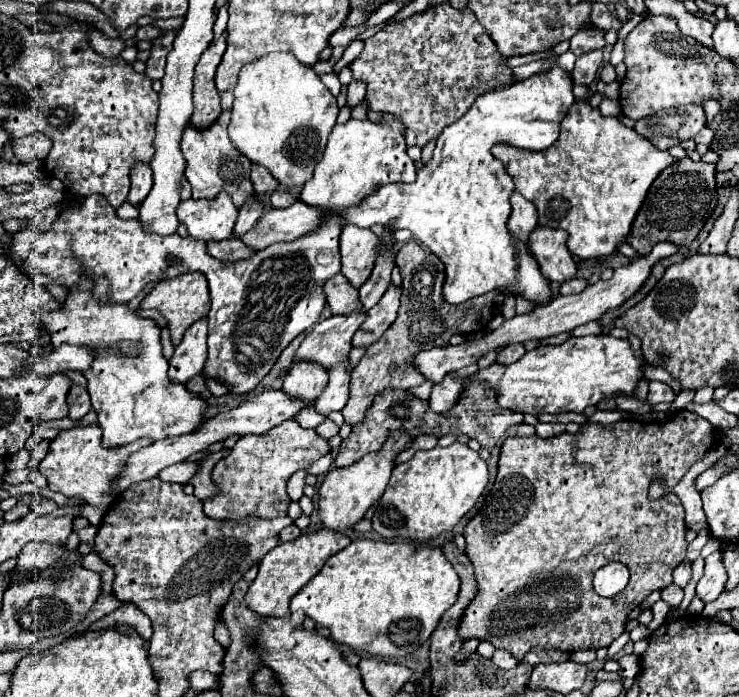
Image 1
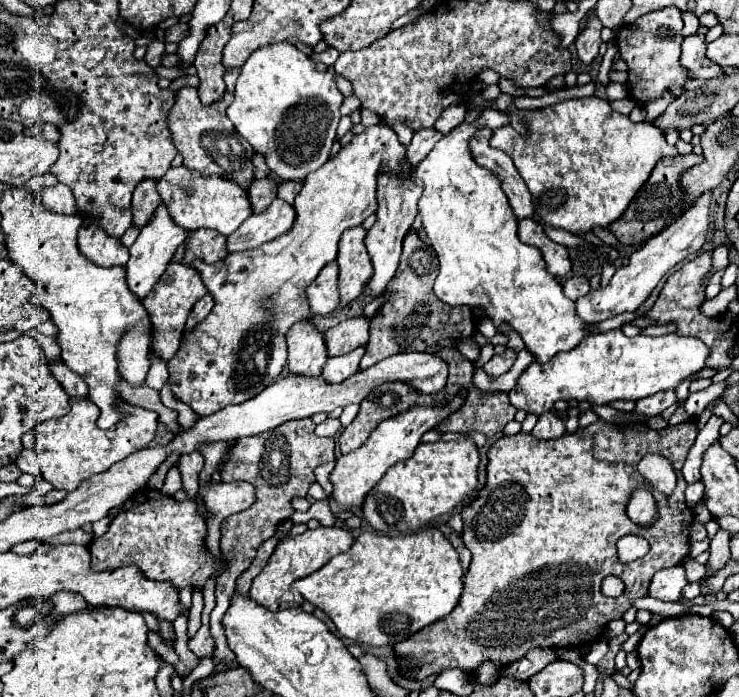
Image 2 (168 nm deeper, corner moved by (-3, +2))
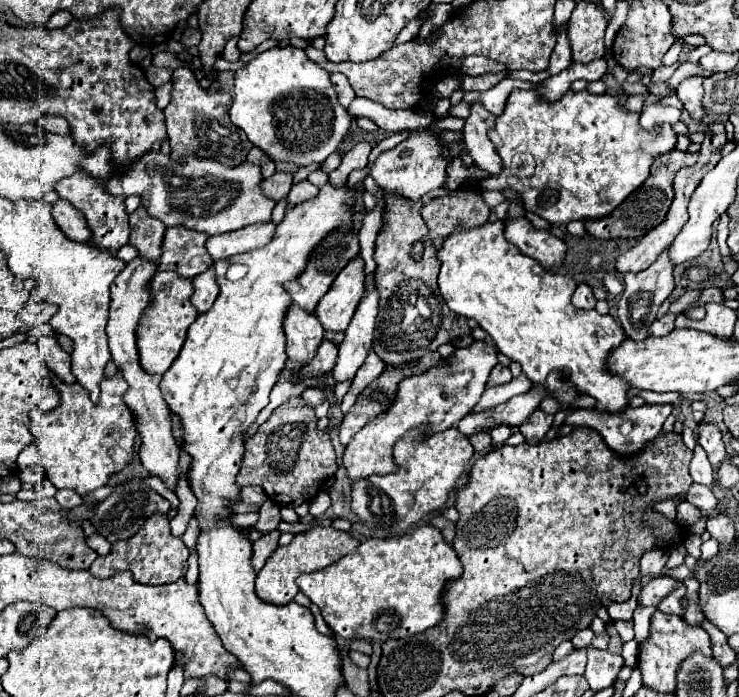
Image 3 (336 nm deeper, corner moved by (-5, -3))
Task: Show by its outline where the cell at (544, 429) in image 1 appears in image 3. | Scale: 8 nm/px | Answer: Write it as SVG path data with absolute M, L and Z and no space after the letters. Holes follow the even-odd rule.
M536 409L530 415L530 421L524 421L520 425L520 433L526 437L528 443L538 443L538 441L544 439L544 435L548 433L548 429L552 427L552 421L554 421L554 415Z

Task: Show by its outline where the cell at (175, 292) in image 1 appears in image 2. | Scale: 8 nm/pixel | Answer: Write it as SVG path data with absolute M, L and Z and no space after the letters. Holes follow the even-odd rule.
M170 264L166 268L166 272L160 276L160 280L154 284L152 294L148 294L142 300L142 306L150 312L152 324L154 324L154 352L158 356L162 356L164 360L170 360L176 354L176 348L180 346L180 338L182 338L182 330L186 324L188 314L192 312L192 306L196 304L196 300L204 298L208 294L200 274L188 266L188 264Z

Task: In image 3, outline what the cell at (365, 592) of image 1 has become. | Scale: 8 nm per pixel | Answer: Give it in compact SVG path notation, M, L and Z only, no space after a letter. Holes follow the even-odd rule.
M432 525L418 527L412 533L388 539L366 539L358 549L340 561L318 569L314 573L304 573L298 577L300 591L320 607L328 627L344 639L366 639L366 641L386 641L402 639L416 633L424 633L434 627L444 617L444 605L440 601L444 585L462 573L462 563L454 549L444 541L440 529Z

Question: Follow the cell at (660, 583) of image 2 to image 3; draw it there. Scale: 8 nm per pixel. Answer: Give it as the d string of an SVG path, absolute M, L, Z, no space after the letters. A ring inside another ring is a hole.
M654 577L642 587L642 591L638 595L638 605L656 607L660 603L660 599L666 597L668 593L672 593L678 585L680 585L680 581L674 581L670 577Z

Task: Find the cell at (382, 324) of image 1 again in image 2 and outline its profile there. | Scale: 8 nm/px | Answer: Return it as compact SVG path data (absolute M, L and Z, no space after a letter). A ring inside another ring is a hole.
M358 316L358 318L346 318L338 326L330 328L324 334L328 356L348 354L360 346L366 346L370 324L372 324L372 318Z

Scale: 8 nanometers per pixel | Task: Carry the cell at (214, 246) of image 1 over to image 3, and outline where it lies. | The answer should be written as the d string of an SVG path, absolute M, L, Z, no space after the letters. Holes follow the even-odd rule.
M168 227L162 243L160 271L176 271L182 277L196 277L214 261L206 253L206 233L186 227Z

